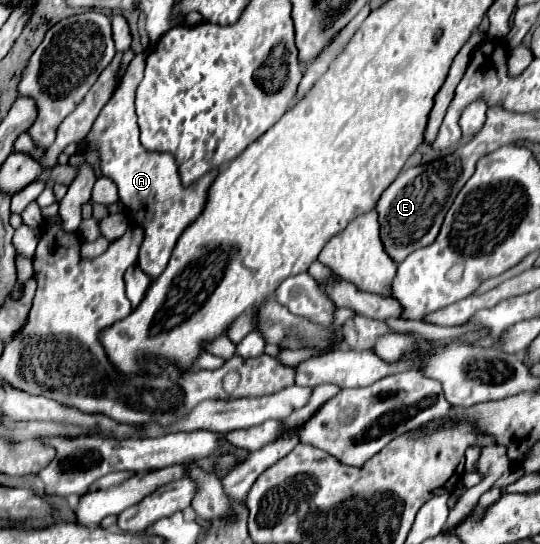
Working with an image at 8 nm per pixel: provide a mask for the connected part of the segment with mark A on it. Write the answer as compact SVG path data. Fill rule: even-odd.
M143 52L130 62L113 96L97 116L93 130L77 144L77 152L85 154L89 150L95 150L99 154L101 172L105 172L105 176L117 184L119 200L127 206L131 222L145 228L145 240L141 244L137 264L145 274L157 278L165 270L179 234L203 210L207 188L217 176L217 170L211 170L209 174L199 178L193 186L183 188L175 158L161 152L149 152L141 146L137 114L135 114L135 90L143 78L145 61L146 55Z

